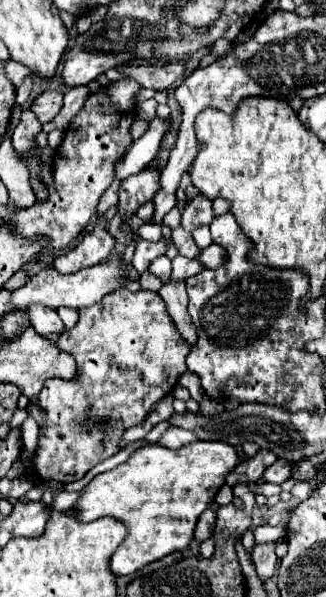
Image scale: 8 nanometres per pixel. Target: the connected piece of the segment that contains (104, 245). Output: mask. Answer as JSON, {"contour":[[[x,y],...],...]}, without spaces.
{"contour":[[[95,227],[93,231],[83,235],[83,241],[77,247],[57,255],[53,267],[59,273],[75,273],[79,269],[93,267],[109,259],[113,245],[115,239],[109,235],[109,231],[105,227]]]}

